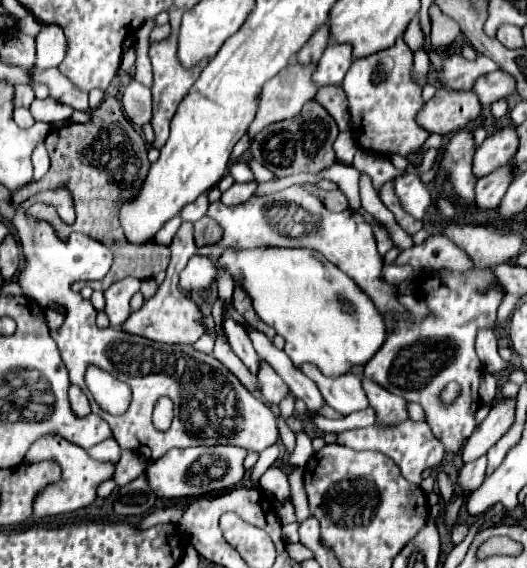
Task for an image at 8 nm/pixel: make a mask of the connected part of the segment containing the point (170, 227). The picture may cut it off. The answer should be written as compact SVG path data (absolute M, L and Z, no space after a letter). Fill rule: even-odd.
M176 216L176 218L172 218L172 220L168 220L160 230L158 230L158 234L156 234L156 242L160 242L160 244L170 244L172 242L172 238L174 238L174 234L176 234L176 230L180 228L180 224L182 224L182 220Z

